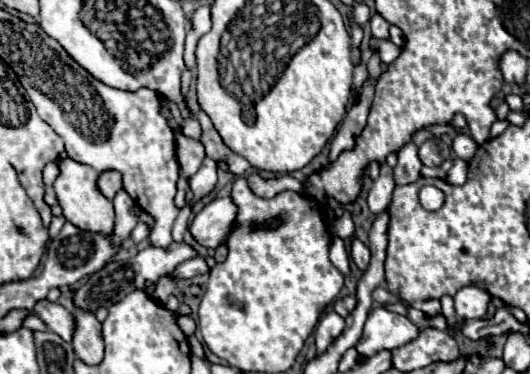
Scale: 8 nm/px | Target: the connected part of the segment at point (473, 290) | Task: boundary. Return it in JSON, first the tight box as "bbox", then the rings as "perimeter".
{"bbox":[454,287,490,319],"perimeter":[[[462,287],[456,295],[454,295],[454,307],[456,307],[456,315],[460,319],[484,319],[486,311],[488,311],[488,303],[490,303],[490,293],[480,289],[480,287]]]}

